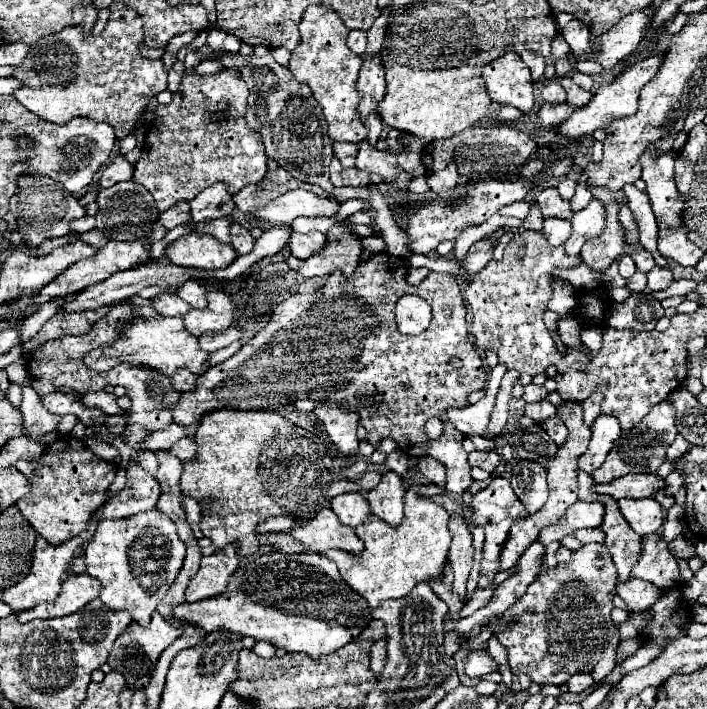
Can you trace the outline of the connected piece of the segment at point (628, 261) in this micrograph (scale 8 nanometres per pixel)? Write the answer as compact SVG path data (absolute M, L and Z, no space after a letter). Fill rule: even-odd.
M628 254L620 258L620 264L618 264L618 268L620 268L620 276L622 276L622 278L630 278L630 276L636 272L634 260L632 260Z

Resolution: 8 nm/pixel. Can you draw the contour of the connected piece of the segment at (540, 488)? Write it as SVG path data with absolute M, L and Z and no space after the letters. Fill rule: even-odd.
M520 460L512 470L512 490L526 506L528 512L536 512L548 498L546 468L532 460Z

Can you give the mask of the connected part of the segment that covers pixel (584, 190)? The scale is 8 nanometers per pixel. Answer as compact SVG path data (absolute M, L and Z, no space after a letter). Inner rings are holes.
M580 178L576 184L578 184L578 186L576 186L576 194L574 194L572 202L570 202L570 210L572 210L572 212L584 210L584 208L588 206L588 202L592 200L592 194L590 194L590 190L588 190L588 186L586 186L586 178Z

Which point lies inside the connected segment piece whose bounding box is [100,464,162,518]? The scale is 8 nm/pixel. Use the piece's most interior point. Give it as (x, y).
(142, 491)

